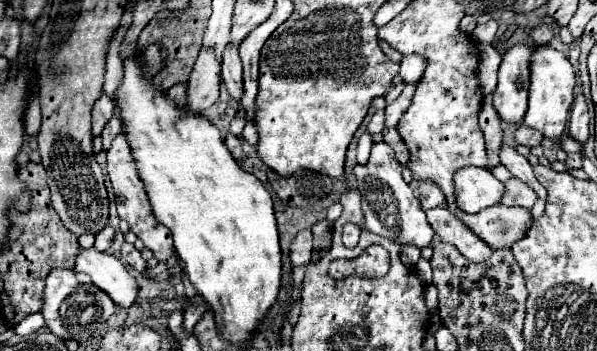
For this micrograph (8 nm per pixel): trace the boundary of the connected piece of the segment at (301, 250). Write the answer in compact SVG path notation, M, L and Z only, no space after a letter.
M301 230L291 244L291 254L289 256L291 256L293 266L309 264L311 252L313 252L313 234L311 234L311 230Z

